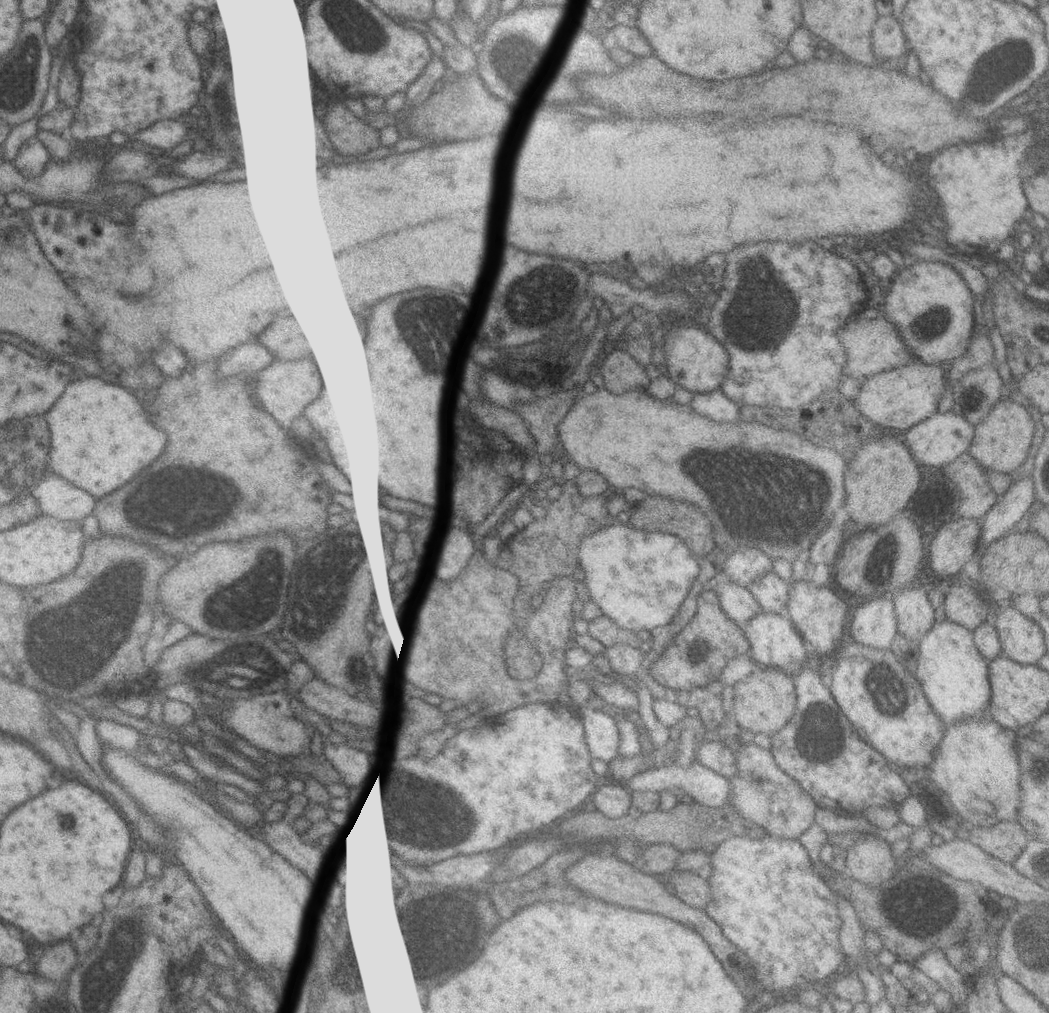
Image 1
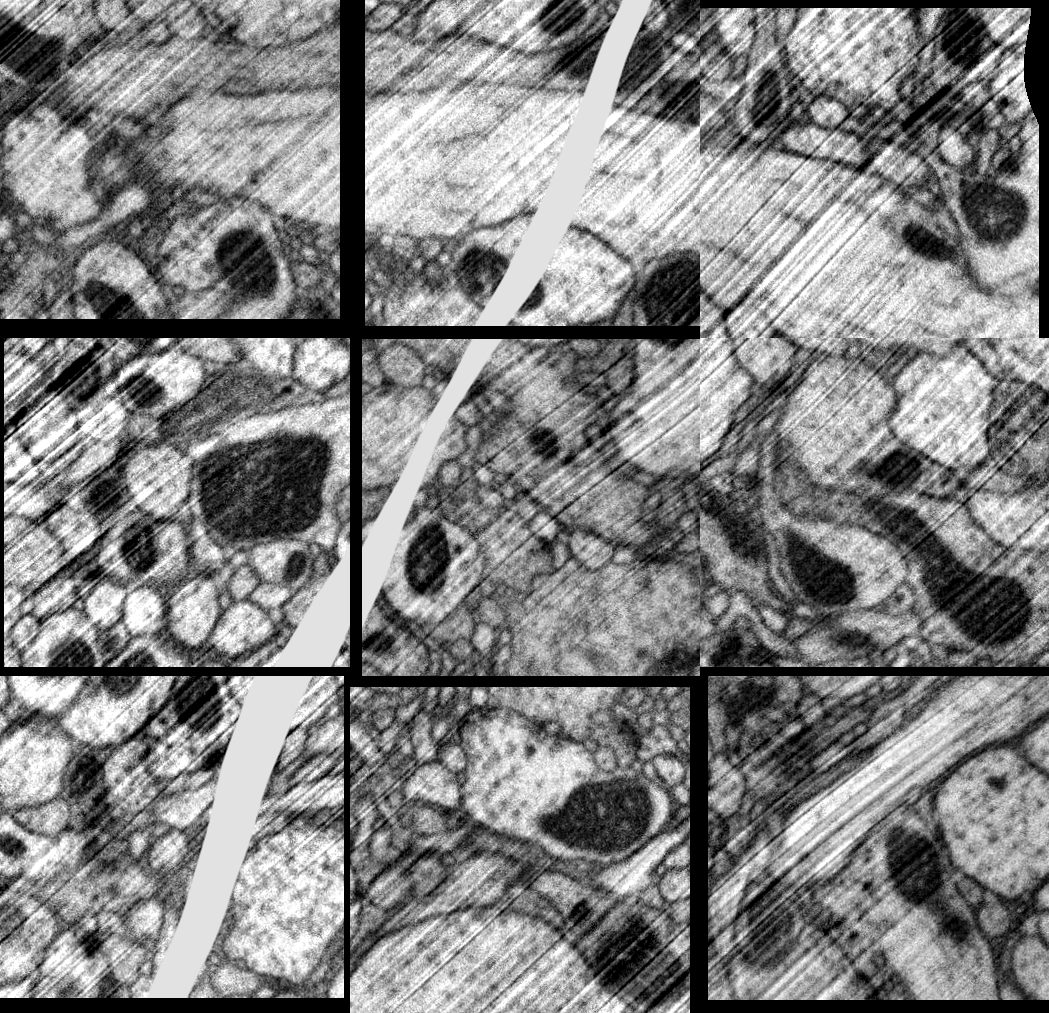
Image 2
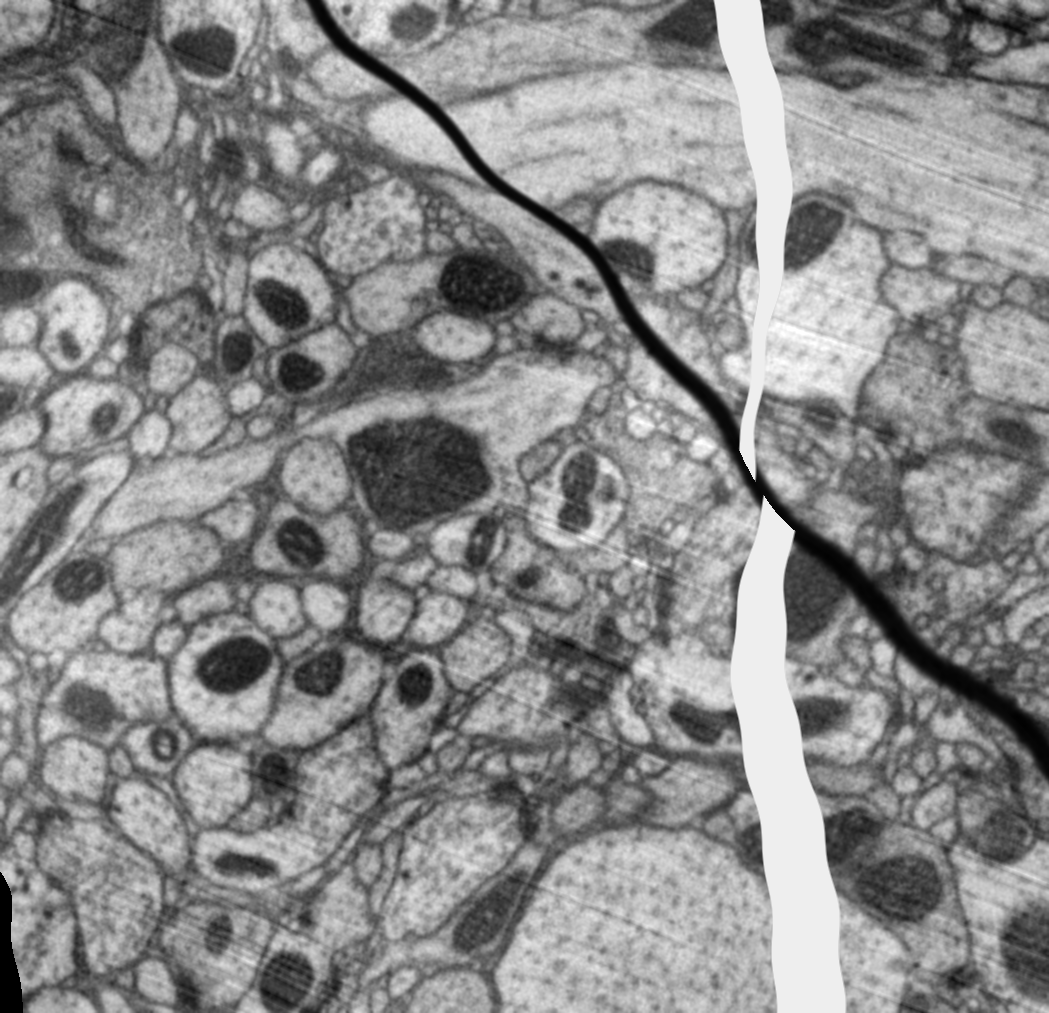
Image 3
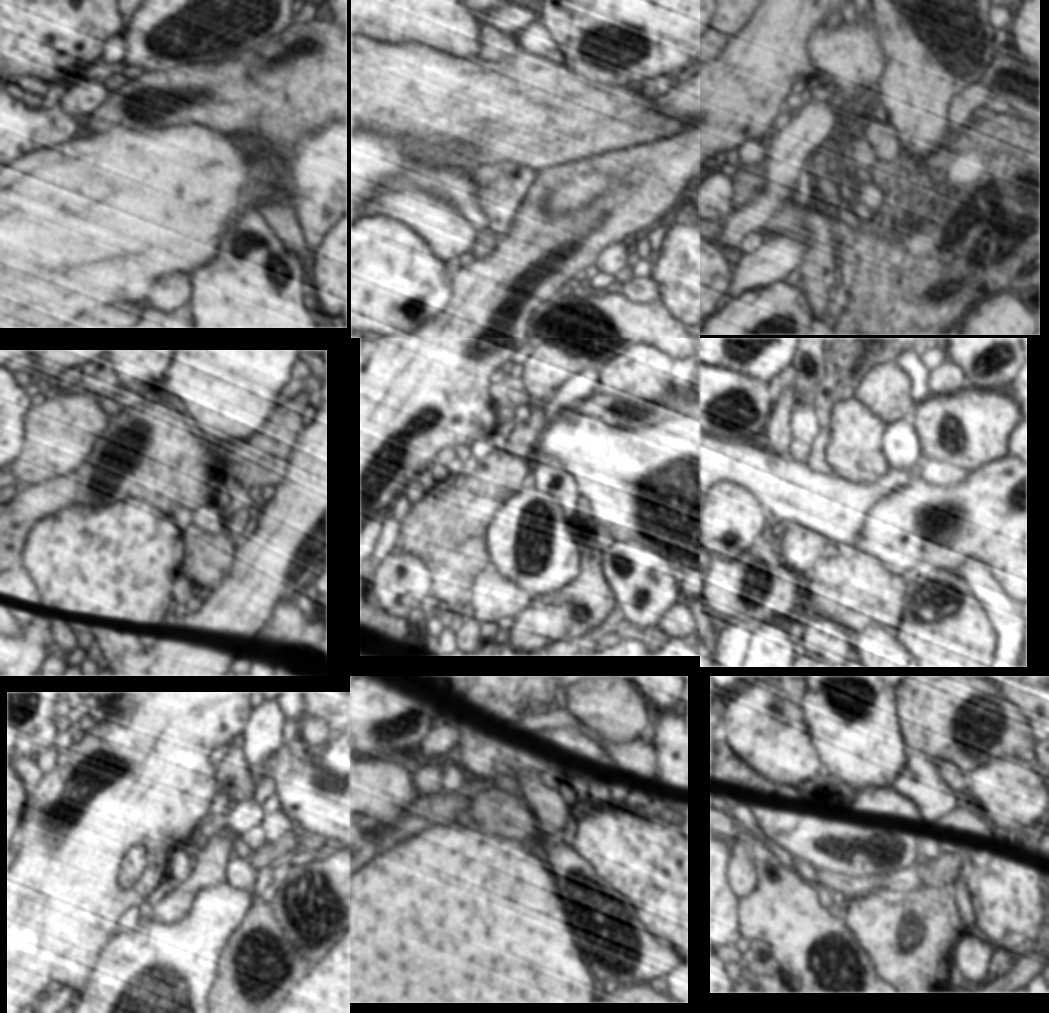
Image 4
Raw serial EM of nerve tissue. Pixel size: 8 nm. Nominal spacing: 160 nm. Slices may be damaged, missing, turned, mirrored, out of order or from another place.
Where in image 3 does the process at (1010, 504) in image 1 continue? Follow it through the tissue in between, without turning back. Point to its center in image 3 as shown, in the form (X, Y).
(150, 436)

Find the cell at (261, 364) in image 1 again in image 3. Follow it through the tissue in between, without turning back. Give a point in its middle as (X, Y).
(975, 271)

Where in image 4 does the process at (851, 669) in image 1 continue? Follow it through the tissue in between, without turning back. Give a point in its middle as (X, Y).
(764, 729)

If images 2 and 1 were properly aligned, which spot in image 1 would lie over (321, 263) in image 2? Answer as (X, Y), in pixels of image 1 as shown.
(687, 292)

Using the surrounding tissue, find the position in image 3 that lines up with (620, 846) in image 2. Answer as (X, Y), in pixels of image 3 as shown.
(851, 754)

